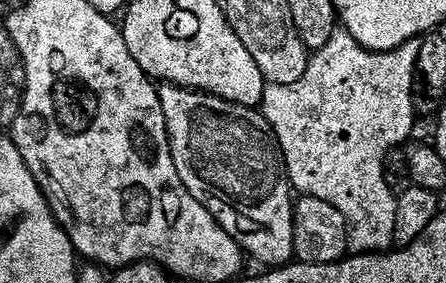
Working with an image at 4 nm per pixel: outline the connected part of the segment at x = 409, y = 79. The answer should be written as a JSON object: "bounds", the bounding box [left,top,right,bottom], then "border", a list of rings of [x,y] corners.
{"bounds":[260,30,421,255],"border":[[[339,30],[332,34],[332,38],[328,38],[326,46],[311,55],[308,70],[304,70],[304,78],[300,78],[300,82],[292,82],[292,86],[267,84],[262,95],[260,111],[270,124],[274,137],[278,139],[278,146],[282,149],[282,158],[286,162],[291,189],[302,196],[320,198],[320,202],[328,202],[328,206],[336,206],[336,210],[340,210],[340,214],[344,216],[346,222],[346,233],[348,234],[346,247],[349,255],[382,254],[393,247],[398,199],[395,189],[392,190],[389,182],[386,181],[386,155],[401,142],[402,136],[410,136],[414,132],[414,116],[416,117],[414,107],[416,73],[414,67],[418,61],[418,51],[421,45],[421,39],[409,40],[404,46],[400,46],[391,52],[369,52],[367,48],[360,46],[360,42],[356,42],[356,38],[352,38],[352,34],[348,34],[345,30]]]}

